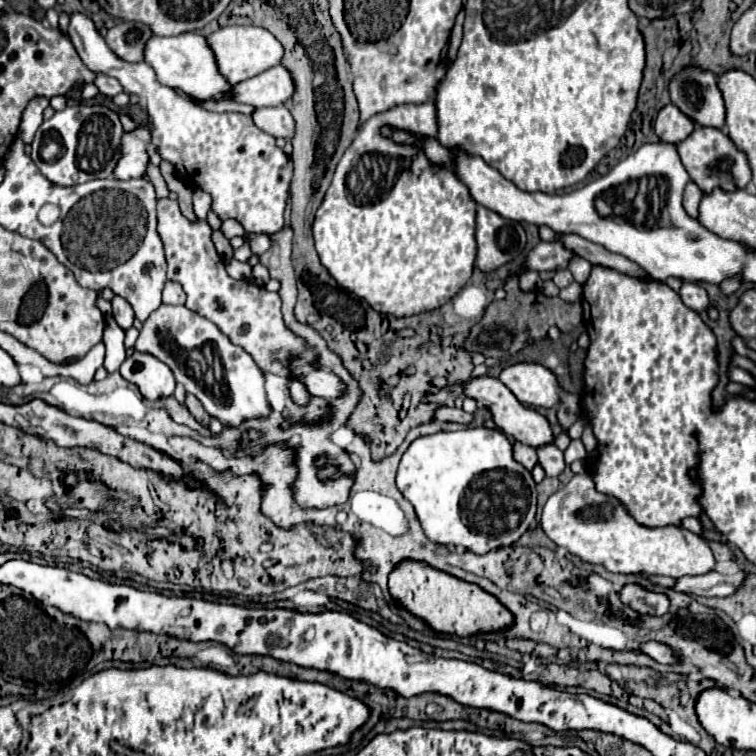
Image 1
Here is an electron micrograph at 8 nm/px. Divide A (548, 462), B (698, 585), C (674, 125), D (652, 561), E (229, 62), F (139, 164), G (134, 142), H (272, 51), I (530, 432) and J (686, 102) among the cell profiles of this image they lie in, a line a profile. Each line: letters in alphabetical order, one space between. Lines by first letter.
A
B
C
D
E H
F G
I
J

